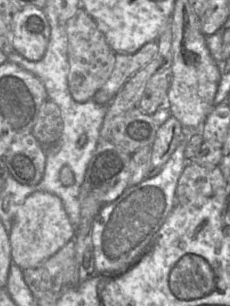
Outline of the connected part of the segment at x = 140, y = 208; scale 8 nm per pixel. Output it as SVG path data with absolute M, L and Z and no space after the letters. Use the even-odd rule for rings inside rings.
M182 126L181 141L160 172L153 177L145 178L136 185L127 187L117 199L100 209L92 224L92 243L96 273L116 271L129 264L134 264L148 250L159 228L176 204L178 180L188 162L184 155L185 147L188 140L197 134L202 135L202 126L197 129Z

